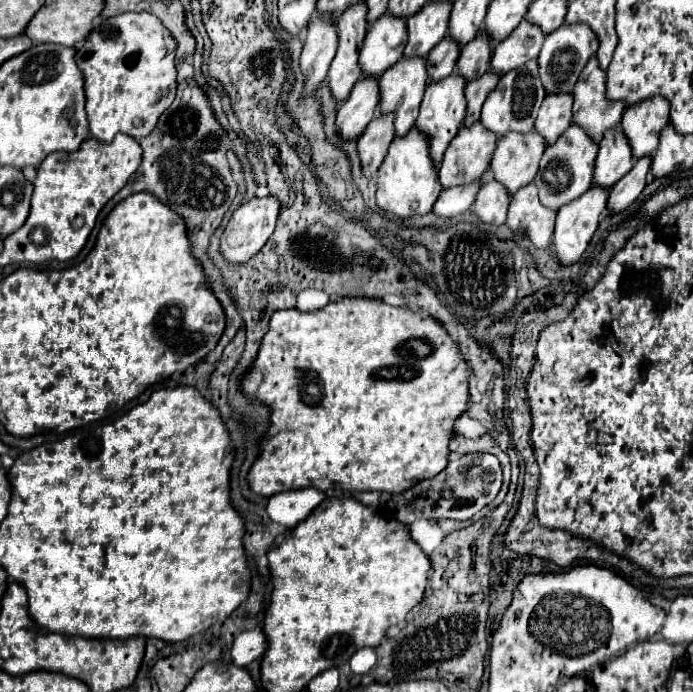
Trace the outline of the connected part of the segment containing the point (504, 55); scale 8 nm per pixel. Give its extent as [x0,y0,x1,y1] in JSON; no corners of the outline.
[491,21,545,73]

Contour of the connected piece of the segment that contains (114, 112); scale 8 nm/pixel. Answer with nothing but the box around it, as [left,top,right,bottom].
[75,11,177,143]

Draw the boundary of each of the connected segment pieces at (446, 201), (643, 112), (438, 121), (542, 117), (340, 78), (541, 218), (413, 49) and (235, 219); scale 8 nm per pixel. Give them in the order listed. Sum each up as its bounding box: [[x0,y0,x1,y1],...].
[[433,185,481,217],[621,97,669,159],[415,73,467,163],[535,93,571,143],[329,1,367,103],[507,183,557,247],[405,1,453,57],[221,197,279,263]]

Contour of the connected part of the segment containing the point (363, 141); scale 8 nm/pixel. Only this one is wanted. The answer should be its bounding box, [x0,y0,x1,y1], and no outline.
[359,117,393,177]

